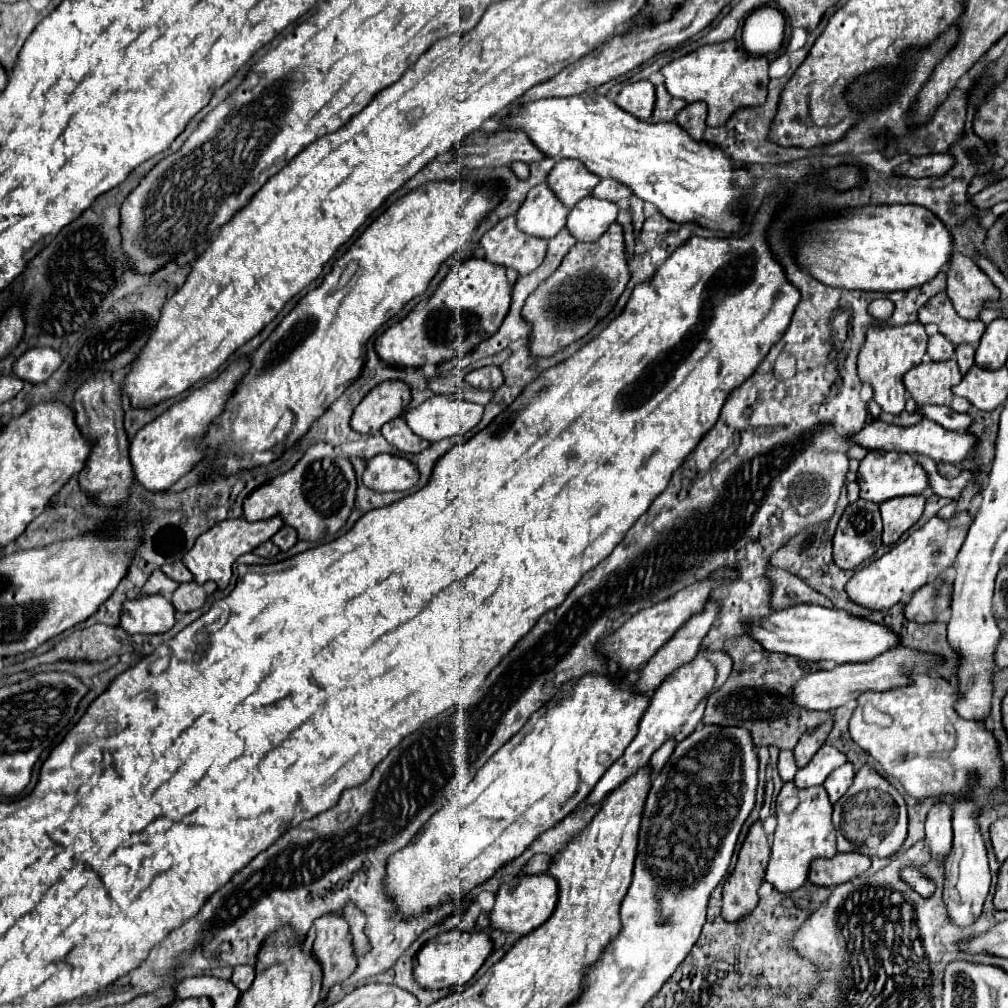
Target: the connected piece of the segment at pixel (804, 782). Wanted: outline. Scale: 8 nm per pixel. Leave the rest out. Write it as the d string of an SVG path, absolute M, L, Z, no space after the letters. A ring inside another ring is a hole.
M823 745L815 757L809 761L807 767L799 769L793 783L799 787L799 789L805 789L805 787L813 787L813 785L823 785L823 781L827 779L827 775L831 771L835 771L837 767L841 767L843 763L847 761L847 757L837 751L835 747L831 745Z

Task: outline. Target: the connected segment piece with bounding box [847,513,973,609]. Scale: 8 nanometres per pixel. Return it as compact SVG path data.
M961 513L961 517L953 515L947 521L939 515L931 517L901 545L895 545L881 559L865 565L855 573L855 577L847 583L847 593L851 601L869 609L887 609L899 601L909 601L909 597L921 585L941 577L953 567L953 561L957 559L957 549L961 549L961 541L965 541L965 533L969 531L969 523L973 523L971 513Z

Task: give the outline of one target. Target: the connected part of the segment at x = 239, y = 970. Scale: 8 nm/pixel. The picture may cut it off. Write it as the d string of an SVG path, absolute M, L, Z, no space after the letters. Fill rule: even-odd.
M237 965L237 967L233 969L231 981L233 981L241 991L247 991L247 989L251 987L253 979L255 979L255 967L251 967L251 965Z

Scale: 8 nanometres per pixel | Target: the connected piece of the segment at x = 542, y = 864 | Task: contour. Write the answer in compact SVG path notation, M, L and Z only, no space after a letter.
M537 855L533 857L533 861L529 861L529 865L525 865L525 869L521 871L523 875L537 875L537 873L545 873L547 867L549 867L549 861L551 857L545 857L545 855Z

